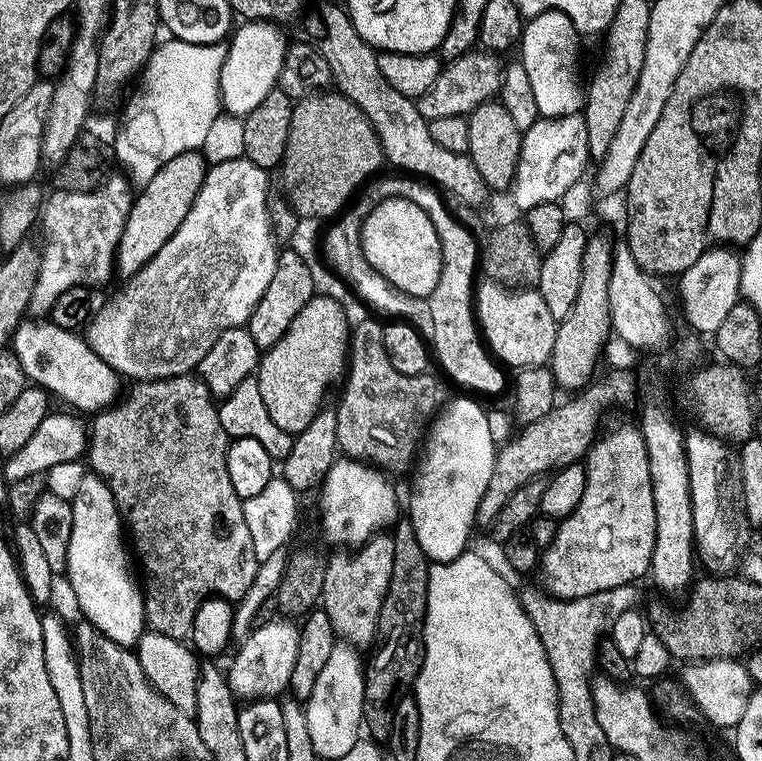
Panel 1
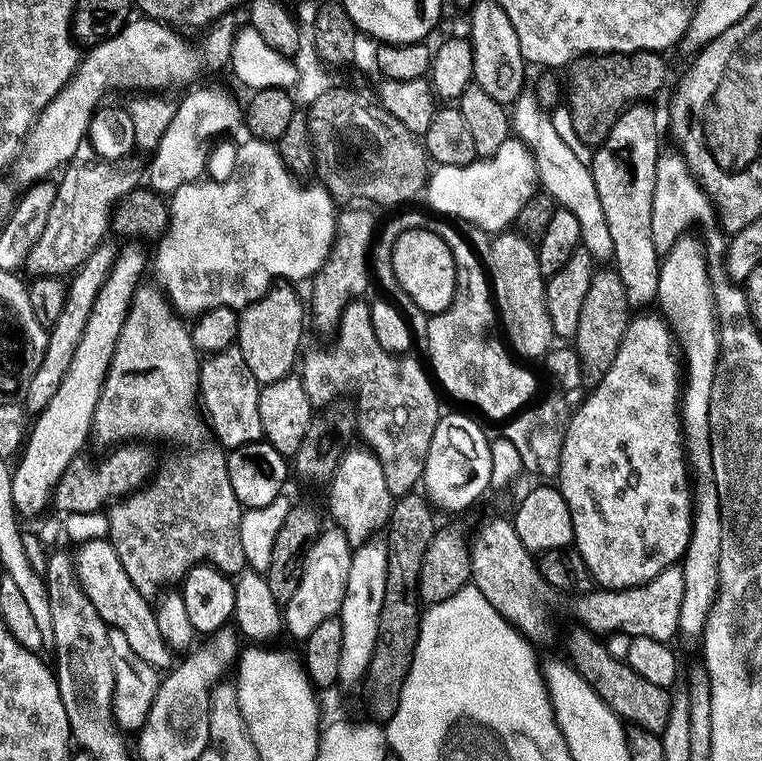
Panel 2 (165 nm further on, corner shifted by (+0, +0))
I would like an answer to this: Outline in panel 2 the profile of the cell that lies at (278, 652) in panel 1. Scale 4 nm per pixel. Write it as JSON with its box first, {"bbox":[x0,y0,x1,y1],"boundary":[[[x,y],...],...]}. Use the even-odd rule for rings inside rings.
{"bbox":[283,526,354,642],"boundary":[[[337,526],[325,527],[309,547],[302,560],[298,592],[283,609],[287,633],[291,633],[294,639],[307,642],[310,638],[308,632],[314,634],[322,622],[339,617],[346,598],[346,586],[350,582],[353,555],[354,547],[348,541],[347,534]]]}

